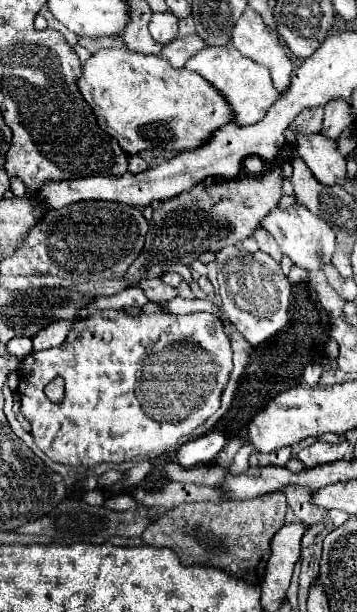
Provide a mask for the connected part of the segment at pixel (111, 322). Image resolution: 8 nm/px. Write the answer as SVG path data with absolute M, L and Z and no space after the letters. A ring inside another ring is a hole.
M105 309L105 311L95 311L91 317L87 319L79 319L73 323L73 329L69 331L67 339L63 341L61 347L55 349L45 349L45 351L33 351L29 355L23 357L23 363L19 365L17 373L19 373L19 399L21 399L21 413L23 417L31 423L31 435L35 435L35 443L37 447L55 463L63 463L63 465L81 465L81 467L93 467L99 463L123 463L123 461L131 461L137 455L145 455L145 453L157 453L159 455L164 452L177 451L182 444L201 435L193 435L195 429L199 429L199 425L203 421L207 421L217 409L219 409L219 397L221 391L225 389L227 381L229 381L229 373L233 369L231 363L231 345L229 345L229 337L223 329L223 323L211 315L211 313L189 313L189 315L169 315L169 313L153 313L153 315L129 315L123 309ZM55 377L63 377L65 381L65 397L61 403L51 403L45 397L45 385L49 381L53 381Z

